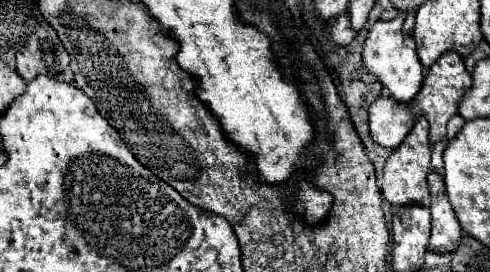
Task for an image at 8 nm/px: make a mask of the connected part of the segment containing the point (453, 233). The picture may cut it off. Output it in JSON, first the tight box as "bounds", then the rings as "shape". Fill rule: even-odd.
{"bounds":[427,173,461,253],"shape":[[[429,173],[427,177],[429,191],[431,191],[431,241],[429,251],[435,253],[451,253],[459,247],[461,239],[461,225],[449,205],[445,183],[439,173]]]}

